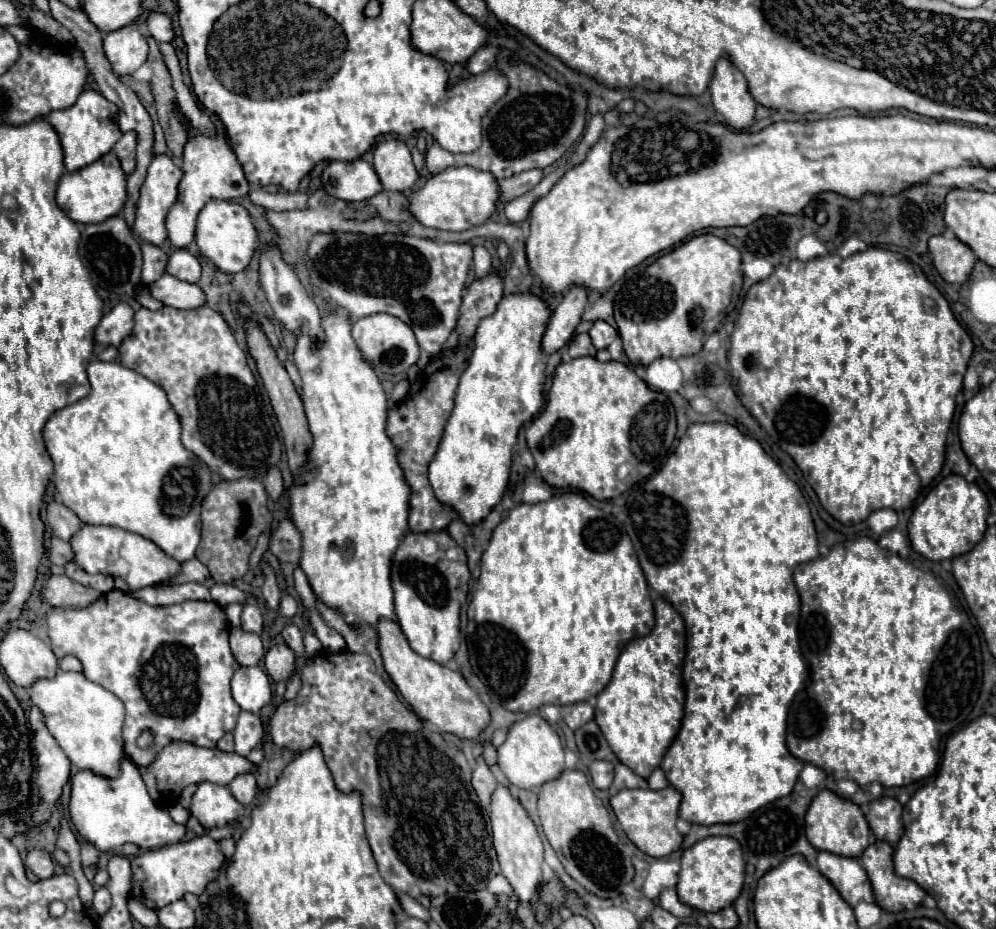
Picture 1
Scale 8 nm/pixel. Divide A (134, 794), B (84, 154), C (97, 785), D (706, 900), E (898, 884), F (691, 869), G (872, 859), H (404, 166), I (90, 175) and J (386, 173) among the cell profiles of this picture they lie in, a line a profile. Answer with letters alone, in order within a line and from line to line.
A C
B
D F
E G
H J
I

